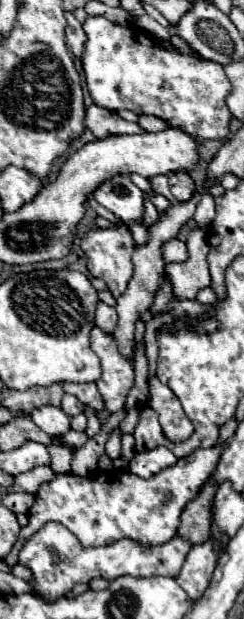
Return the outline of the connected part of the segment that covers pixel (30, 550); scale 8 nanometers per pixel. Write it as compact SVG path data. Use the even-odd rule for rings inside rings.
M47 522L37 534L33 534L27 544L23 546L19 554L19 564L31 570L33 578L29 584L33 586L33 594L39 598L45 598L45 602L55 602L57 598L63 598L71 592L71 588L79 582L87 584L93 578L121 578L121 576L133 576L133 578L149 578L149 576L169 576L175 578L185 562L185 556L189 552L191 544L175 536L167 544L143 548L131 540L119 540L109 546L101 548L83 548L77 538L59 522Z

